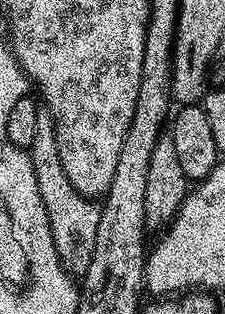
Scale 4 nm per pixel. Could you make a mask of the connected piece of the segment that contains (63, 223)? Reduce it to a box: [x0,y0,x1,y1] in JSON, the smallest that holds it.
[28,104,101,278]

